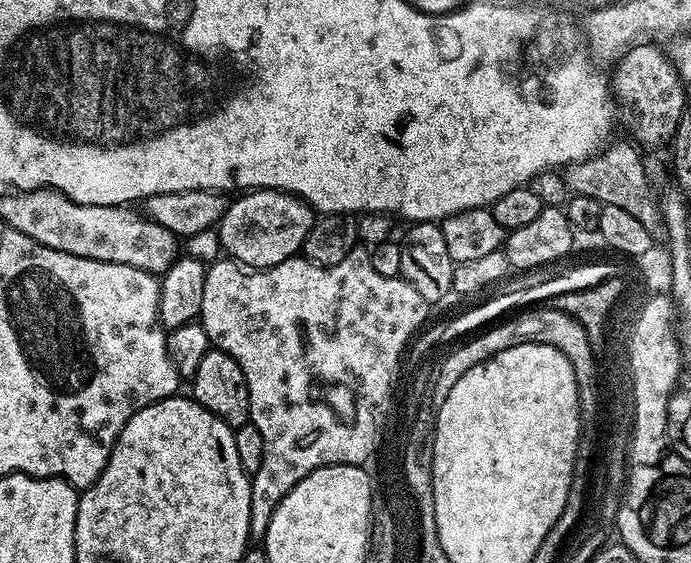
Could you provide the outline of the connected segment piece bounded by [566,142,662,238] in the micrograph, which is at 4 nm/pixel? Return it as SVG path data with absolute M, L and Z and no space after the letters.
M609 143L608 147L598 156L591 156L588 160L583 160L577 164L569 164L566 169L566 179L568 187L573 193L576 192L580 196L589 196L592 200L597 200L597 205L618 206L622 210L627 210L634 218L638 218L638 222L642 222L642 226L646 226L648 233L653 238L659 237L662 232L662 219L660 217L660 201L654 191L654 186L647 180L646 173L641 167L641 153L636 153L637 149L631 143L616 144Z

